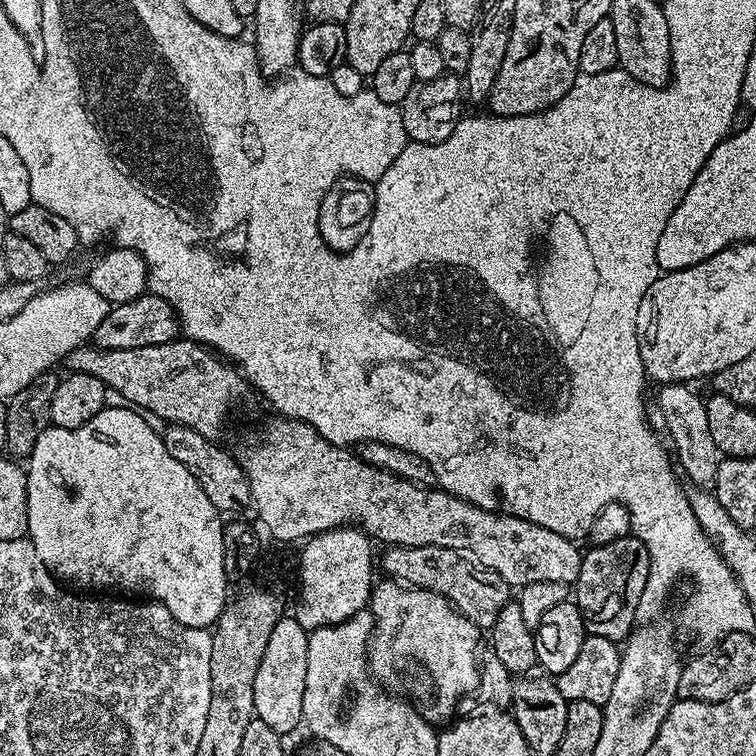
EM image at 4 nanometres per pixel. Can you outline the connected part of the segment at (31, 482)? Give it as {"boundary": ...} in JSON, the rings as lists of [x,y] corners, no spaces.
{"boundary":[[[105,406],[101,412],[94,414],[94,418],[90,418],[90,422],[86,422],[82,426],[78,426],[77,428],[58,428],[55,426],[49,426],[45,432],[41,432],[38,442],[34,442],[34,450],[26,458],[26,475],[28,478],[28,481],[26,482],[26,494],[28,495],[28,531],[26,536],[27,539],[31,540],[34,550],[38,550],[38,558],[42,558],[42,562],[48,567],[48,571],[65,585],[75,586],[80,590],[92,590],[88,588],[100,588],[103,586],[105,576],[110,583],[117,584],[117,586],[124,591],[121,593],[136,594],[132,592],[141,592],[141,594],[144,595],[141,597],[151,597],[155,603],[166,606],[166,610],[170,610],[170,614],[174,614],[174,618],[178,621],[178,623],[185,624],[186,626],[194,626],[195,628],[211,629],[213,625],[215,625],[218,617],[223,614],[224,605],[227,604],[230,599],[230,593],[228,593],[230,581],[226,574],[226,570],[224,569],[224,559],[222,558],[222,542],[224,541],[225,521],[222,519],[221,513],[217,512],[214,502],[210,502],[210,498],[206,498],[206,494],[202,490],[202,486],[198,486],[198,482],[194,478],[194,474],[190,474],[190,470],[186,470],[186,466],[182,466],[182,462],[178,462],[178,458],[174,458],[174,454],[170,454],[170,450],[166,450],[163,435],[161,435],[159,431],[155,432],[155,430],[152,429],[151,426],[143,420],[143,418],[145,419],[139,411],[133,410],[128,406],[123,408],[110,408]]]}

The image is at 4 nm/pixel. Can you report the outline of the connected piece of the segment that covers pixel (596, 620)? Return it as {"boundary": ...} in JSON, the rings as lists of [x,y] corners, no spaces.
{"boundary":[[[631,534],[589,549],[580,557],[580,573],[574,585],[574,603],[579,606],[584,619],[584,631],[598,638],[627,641],[637,623],[642,590],[646,590],[650,554],[646,554],[644,543]]]}

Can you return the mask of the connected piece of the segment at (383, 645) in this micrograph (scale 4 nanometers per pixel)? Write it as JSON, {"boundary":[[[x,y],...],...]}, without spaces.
{"boundary":[[[391,578],[382,580],[381,584],[379,581],[373,587],[370,601],[372,634],[368,638],[368,671],[377,684],[407,700],[427,724],[443,725],[457,715],[456,703],[467,692],[475,693],[481,687],[482,672],[478,667],[478,656],[476,660],[481,629],[470,622],[470,618],[462,615],[442,594],[405,586]]]}

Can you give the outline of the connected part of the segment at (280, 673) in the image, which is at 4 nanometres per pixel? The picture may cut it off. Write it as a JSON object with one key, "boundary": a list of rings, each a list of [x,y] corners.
{"boundary":[[[283,616],[275,624],[273,633],[266,644],[266,651],[262,656],[262,663],[258,666],[257,677],[254,678],[254,704],[257,719],[266,723],[266,726],[281,736],[300,728],[303,723],[302,699],[305,693],[306,667],[308,659],[306,653],[309,649],[309,633],[304,627],[298,625],[294,616]]]}

